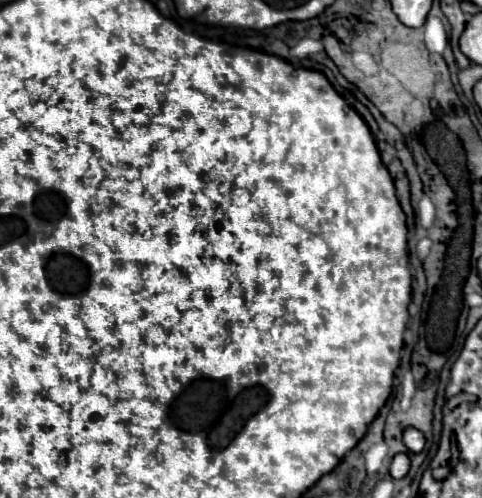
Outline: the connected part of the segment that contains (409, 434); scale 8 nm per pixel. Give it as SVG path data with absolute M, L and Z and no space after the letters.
M409 427L409 429L403 431L403 443L407 445L407 449L409 449L411 453L419 453L419 451L423 449L423 445L425 445L425 437L423 437L421 431Z

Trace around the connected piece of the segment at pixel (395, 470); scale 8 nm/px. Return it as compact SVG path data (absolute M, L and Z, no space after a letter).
M397 453L393 457L393 461L391 461L391 469L389 469L391 477L393 479L401 479L401 477L407 475L407 471L409 471L409 457L407 457L407 453Z

